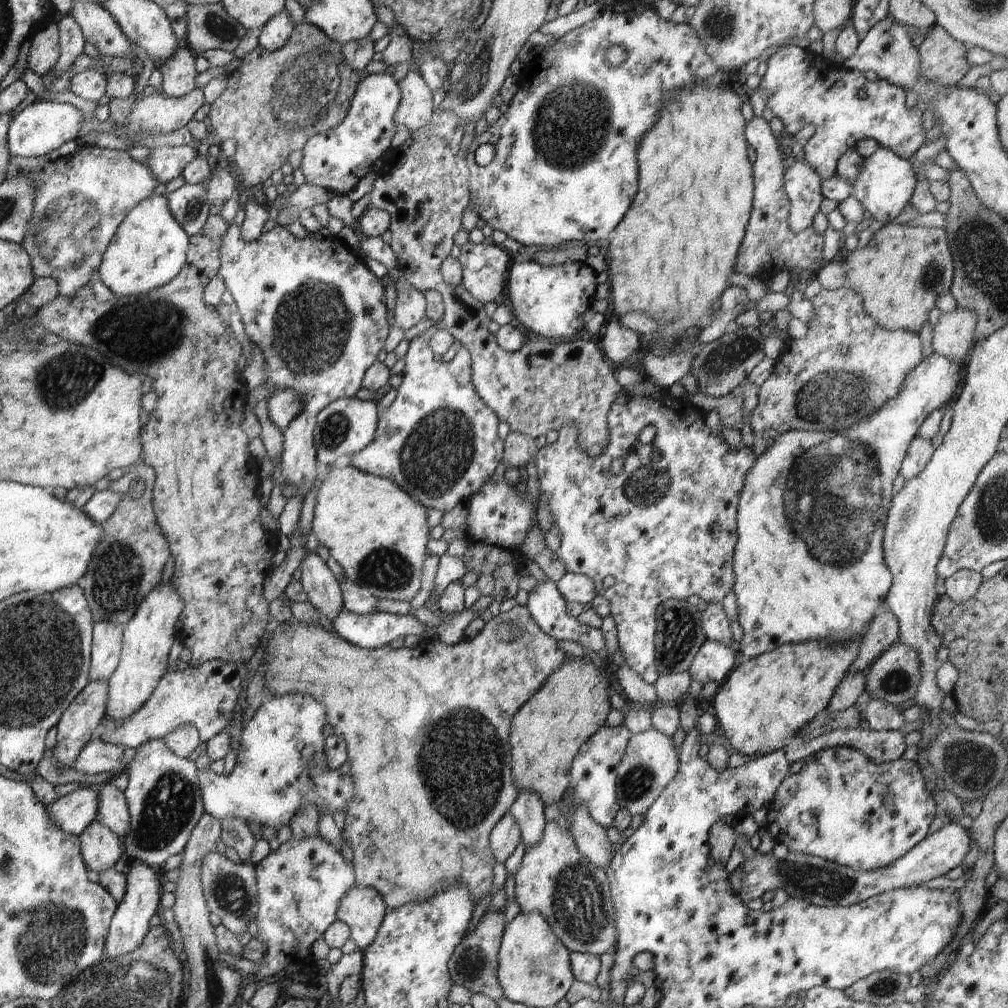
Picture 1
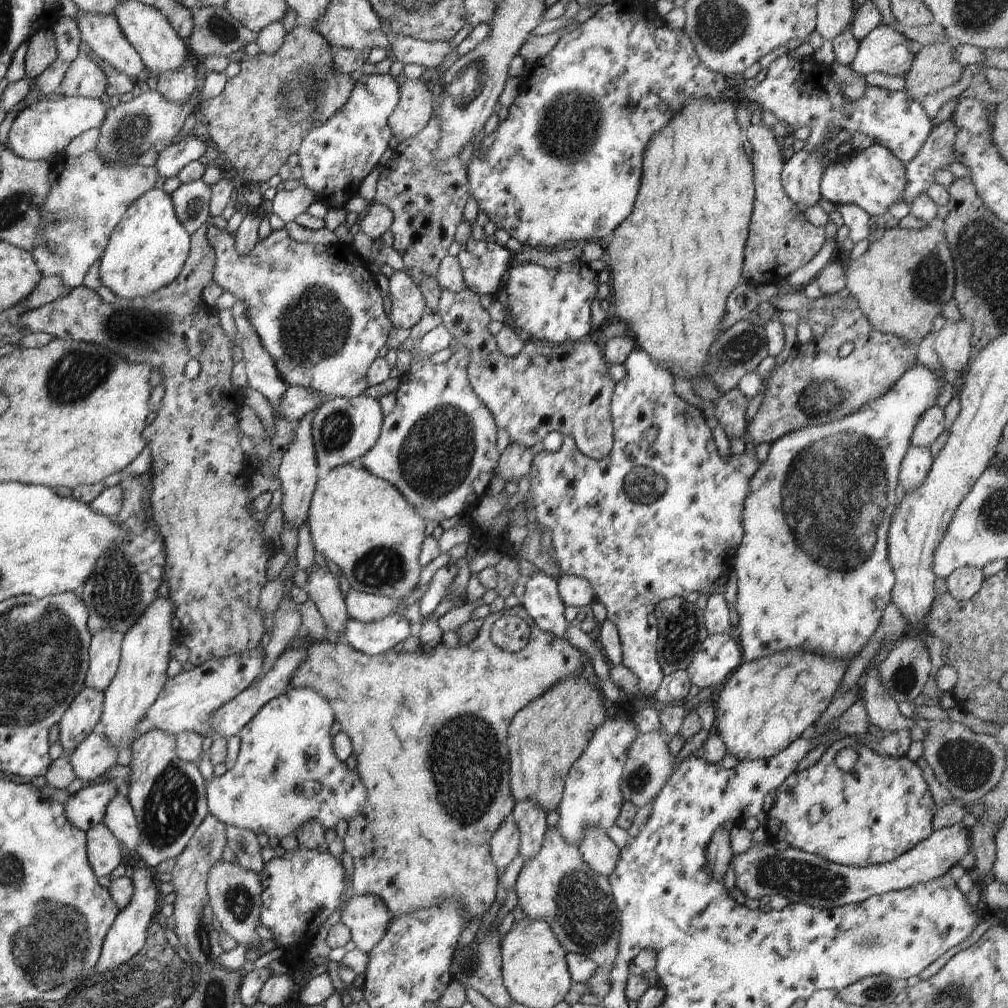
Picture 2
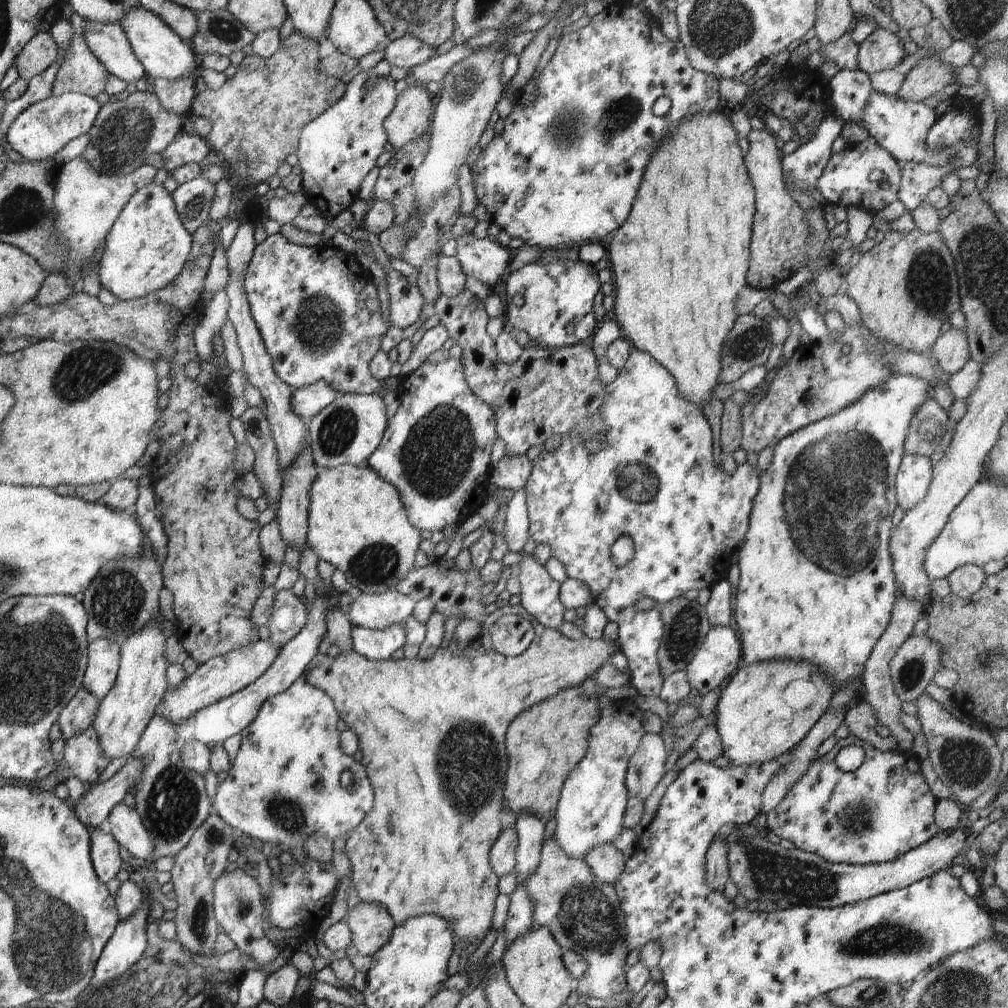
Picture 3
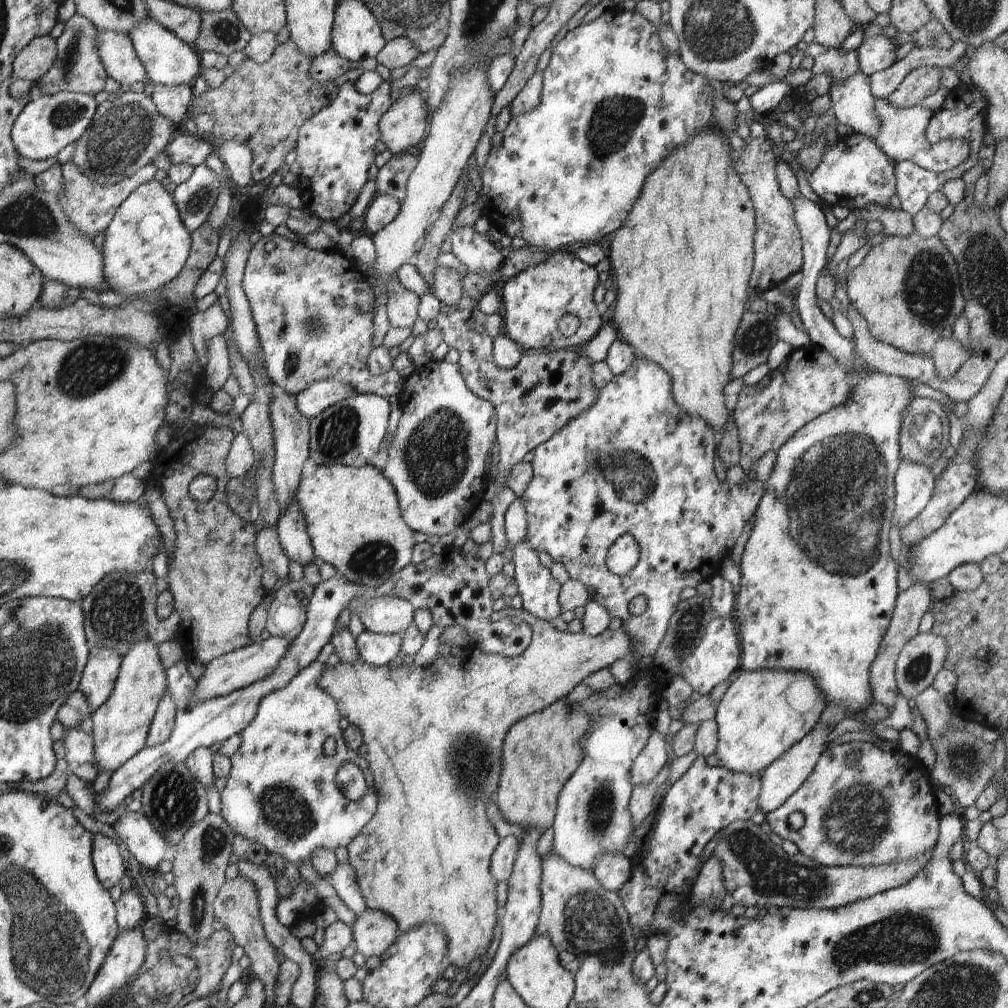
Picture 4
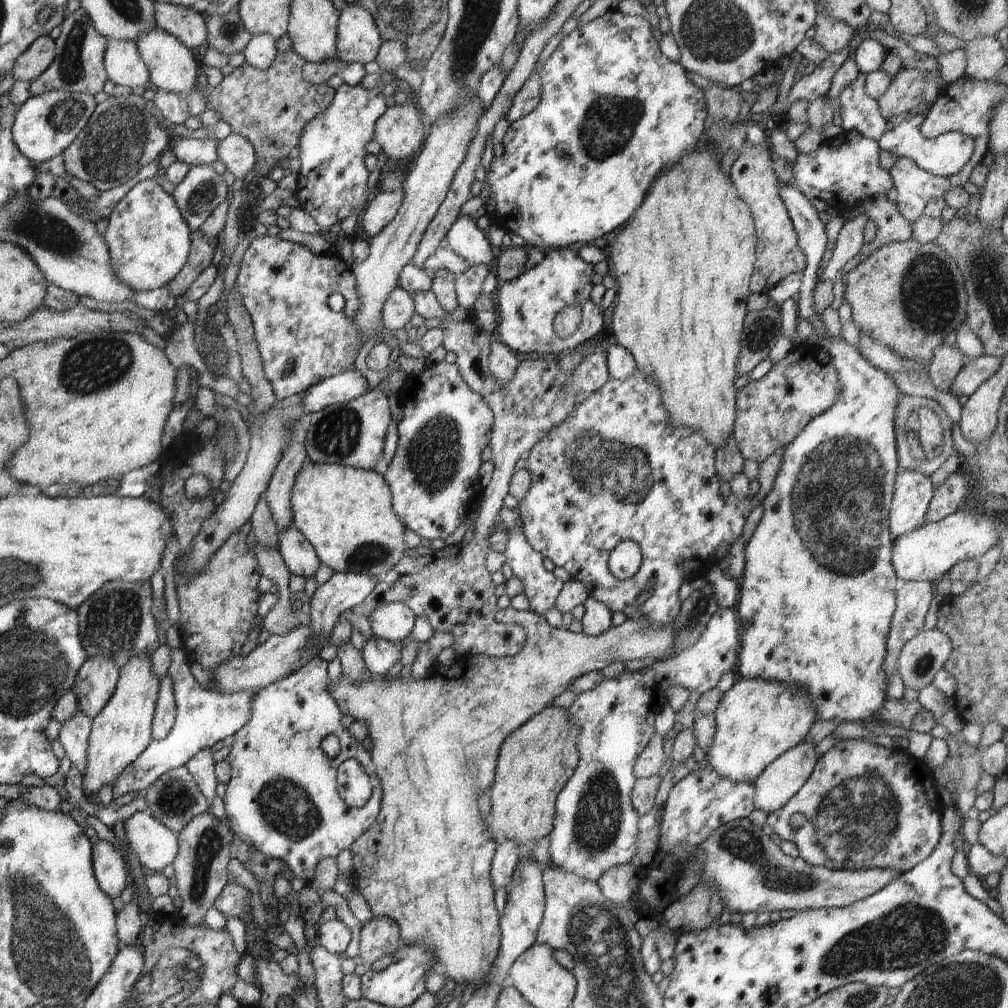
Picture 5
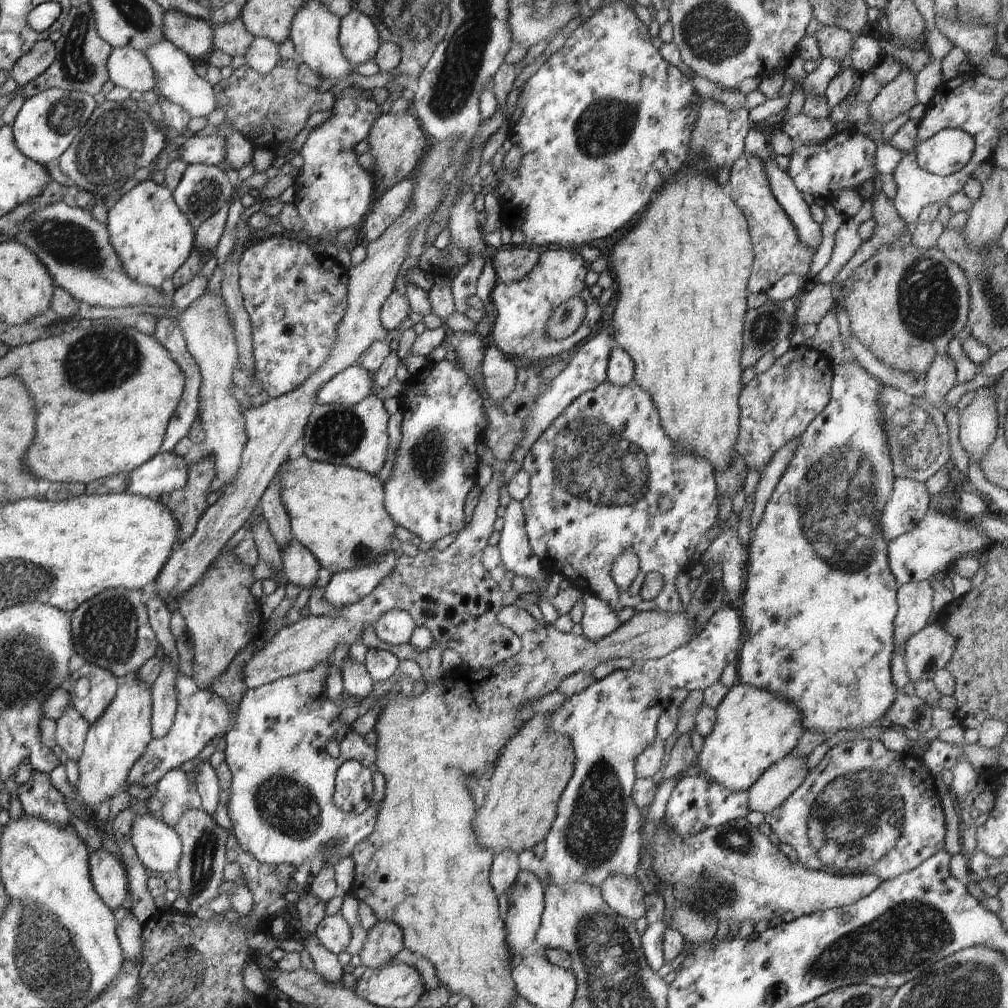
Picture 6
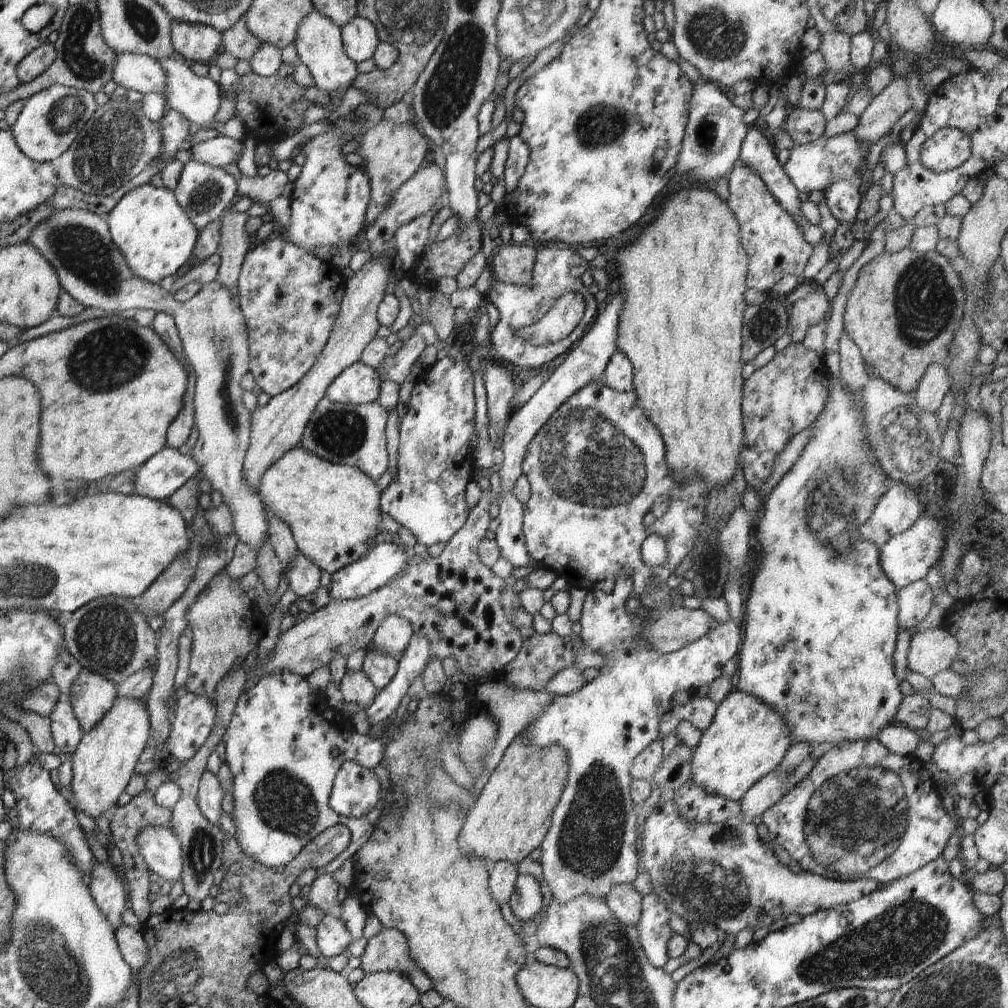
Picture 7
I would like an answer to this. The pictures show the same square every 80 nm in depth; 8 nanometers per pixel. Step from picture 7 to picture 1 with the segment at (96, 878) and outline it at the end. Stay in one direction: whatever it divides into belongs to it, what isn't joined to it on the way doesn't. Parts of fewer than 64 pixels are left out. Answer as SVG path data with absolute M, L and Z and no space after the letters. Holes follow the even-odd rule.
M96 820L92 821L88 827L86 827L82 834L79 834L81 845L81 855L85 865L88 869L94 870L94 872L102 872L103 870L114 868L114 864L120 858L124 858L123 846L120 837L114 834L107 826L104 826L101 822Z

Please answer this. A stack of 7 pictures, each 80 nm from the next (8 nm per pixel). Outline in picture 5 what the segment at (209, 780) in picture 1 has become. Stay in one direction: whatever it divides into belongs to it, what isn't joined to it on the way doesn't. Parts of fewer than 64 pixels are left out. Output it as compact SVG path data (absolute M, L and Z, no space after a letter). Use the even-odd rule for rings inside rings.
M316 655L312 660L308 661L303 667L296 669L292 674L287 677L278 679L274 681L271 685L266 685L260 690L256 690L256 694L253 696L253 701L251 702L251 717L250 720L232 737L228 740L230 744L231 751L227 756L227 761L231 766L231 779L226 786L225 796L223 798L223 803L225 806L227 820L226 823L230 827L230 830L239 836L244 842L247 842L252 848L256 847L264 856L270 858L278 858L286 866L288 866L289 873L294 877L301 878L306 882L306 884L312 881L312 872L314 872L314 866L318 864L321 858L336 858L339 852L342 850L348 850L352 843L357 840L359 836L362 836L374 824L378 813L380 812L383 790L381 787L380 779L374 770L374 763L372 762L370 753L364 749L362 743L359 743L351 734L350 731L343 727L340 723L342 717L341 710L338 708L336 701L332 698L330 691L327 689L327 684L329 682L328 678L328 661L321 659L319 655ZM328 734L334 734L338 736L341 746L341 752L334 759L330 759L322 748L320 743ZM348 759L354 759L361 763L368 773L371 780L371 785L373 786L370 798L368 802L363 807L349 807L340 798L337 791L337 768Z

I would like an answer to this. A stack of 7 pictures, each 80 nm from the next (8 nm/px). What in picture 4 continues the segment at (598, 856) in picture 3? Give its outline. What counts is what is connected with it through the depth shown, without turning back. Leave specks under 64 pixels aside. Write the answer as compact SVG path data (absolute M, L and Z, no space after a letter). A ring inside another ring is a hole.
M604 853L591 871L606 890L617 894L630 878L631 866L631 859L620 853Z

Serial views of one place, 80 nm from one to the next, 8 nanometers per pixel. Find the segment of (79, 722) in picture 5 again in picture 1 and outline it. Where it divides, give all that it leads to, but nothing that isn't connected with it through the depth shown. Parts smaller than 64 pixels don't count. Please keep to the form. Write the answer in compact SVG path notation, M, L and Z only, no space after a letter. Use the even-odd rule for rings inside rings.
M94 733L78 755L73 768L82 774L98 774L98 772L114 772L116 776L126 771L122 757L125 747L104 742Z

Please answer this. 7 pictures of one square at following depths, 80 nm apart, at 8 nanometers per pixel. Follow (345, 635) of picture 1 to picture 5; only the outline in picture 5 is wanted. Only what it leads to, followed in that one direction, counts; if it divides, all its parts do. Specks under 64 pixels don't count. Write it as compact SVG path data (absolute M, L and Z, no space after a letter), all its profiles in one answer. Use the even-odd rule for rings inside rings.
M370 637L365 639L361 653L366 670L376 677L384 677L388 670L400 660L401 643L385 638Z

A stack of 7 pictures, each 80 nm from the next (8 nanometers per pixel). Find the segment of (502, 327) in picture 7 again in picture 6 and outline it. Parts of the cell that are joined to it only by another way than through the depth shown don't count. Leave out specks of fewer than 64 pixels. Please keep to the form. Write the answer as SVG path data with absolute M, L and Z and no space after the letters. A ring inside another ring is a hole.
M570 247L542 252L538 264L522 280L511 283L497 283L491 295L496 305L496 322L487 336L488 343L496 345L509 358L525 358L533 363L543 363L546 358L554 358L562 352L574 350L578 342L592 336L602 326L602 307L590 295L590 288L584 283L590 270L590 263ZM578 297L584 301L587 314L578 330L562 340L552 340L544 329L552 310L563 302Z

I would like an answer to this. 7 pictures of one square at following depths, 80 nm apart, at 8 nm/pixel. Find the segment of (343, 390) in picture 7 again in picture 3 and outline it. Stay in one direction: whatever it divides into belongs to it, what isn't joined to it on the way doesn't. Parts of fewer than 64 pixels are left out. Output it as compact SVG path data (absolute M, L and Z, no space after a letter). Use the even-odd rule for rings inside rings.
M318 381L313 385L294 388L291 396L291 409L296 416L308 422L339 395L327 382Z

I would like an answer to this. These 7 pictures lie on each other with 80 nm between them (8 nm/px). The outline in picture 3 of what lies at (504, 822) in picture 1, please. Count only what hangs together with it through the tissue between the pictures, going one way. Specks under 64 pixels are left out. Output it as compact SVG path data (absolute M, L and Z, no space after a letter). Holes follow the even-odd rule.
M515 827L502 829L489 852L492 870L497 876L504 876L515 870L519 838Z

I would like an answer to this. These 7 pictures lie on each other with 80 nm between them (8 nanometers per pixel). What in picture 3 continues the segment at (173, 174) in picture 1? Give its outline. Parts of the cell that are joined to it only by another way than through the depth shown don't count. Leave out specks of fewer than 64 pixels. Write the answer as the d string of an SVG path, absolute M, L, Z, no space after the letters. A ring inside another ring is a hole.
M186 130L177 137L161 153L164 159L164 170L172 174L177 168L188 163L204 164L211 151L206 144L207 139L196 132Z

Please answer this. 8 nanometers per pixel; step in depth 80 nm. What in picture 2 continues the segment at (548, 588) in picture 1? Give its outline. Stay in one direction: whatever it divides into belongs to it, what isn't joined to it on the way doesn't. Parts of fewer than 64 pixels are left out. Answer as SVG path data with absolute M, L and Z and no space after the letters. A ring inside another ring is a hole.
M540 570L528 576L520 604L535 620L538 628L558 638L567 638L572 622L564 617L566 606L560 596L557 579Z

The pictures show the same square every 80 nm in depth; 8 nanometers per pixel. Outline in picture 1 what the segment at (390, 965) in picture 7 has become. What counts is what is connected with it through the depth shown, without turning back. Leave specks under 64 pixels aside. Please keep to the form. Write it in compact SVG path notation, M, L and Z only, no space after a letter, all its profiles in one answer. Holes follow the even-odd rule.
M354 885L341 898L337 920L347 924L351 939L364 950L374 942L389 908L376 890Z

